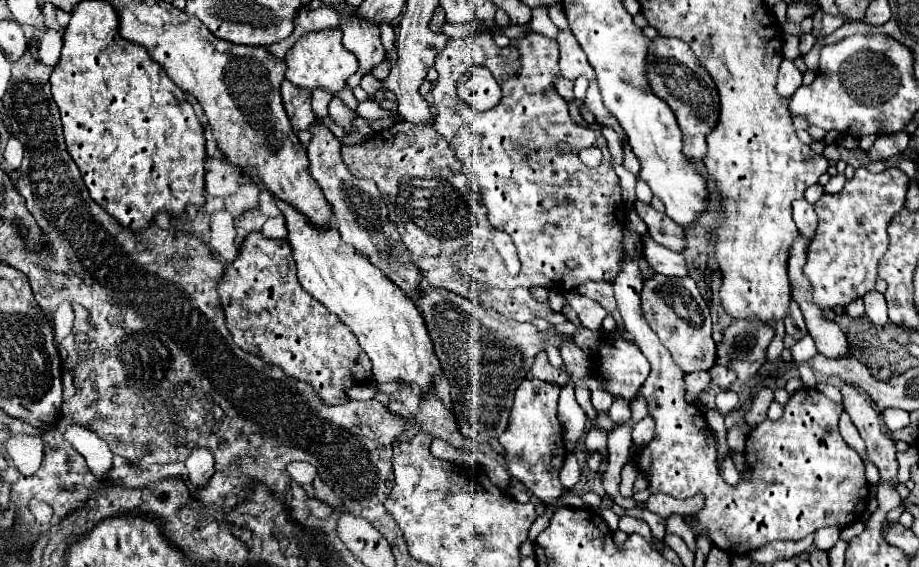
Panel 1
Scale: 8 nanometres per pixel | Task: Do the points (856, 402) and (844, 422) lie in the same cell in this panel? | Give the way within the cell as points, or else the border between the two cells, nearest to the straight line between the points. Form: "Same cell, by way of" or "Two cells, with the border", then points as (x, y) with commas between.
Two cells, with the border (844, 412), (849, 414), (853, 425), (855, 425), (859, 435), (863, 438), (864, 444), (867, 446), (869, 462)

